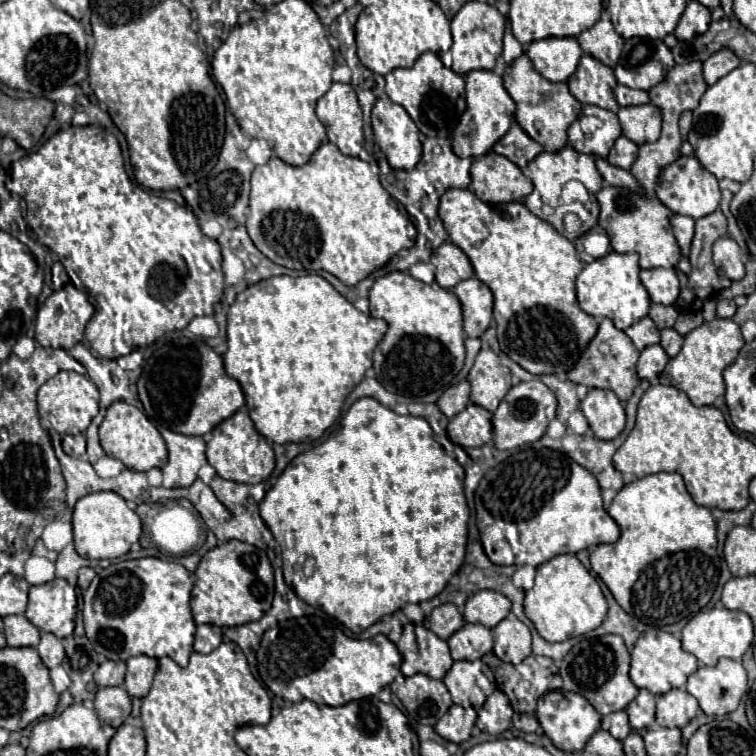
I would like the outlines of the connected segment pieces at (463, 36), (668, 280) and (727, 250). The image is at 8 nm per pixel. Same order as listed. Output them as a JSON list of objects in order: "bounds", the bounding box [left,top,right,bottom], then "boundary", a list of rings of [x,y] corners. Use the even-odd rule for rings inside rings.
[{"bounds":[447,2,505,76],"boundary":[[[467,2],[451,20],[453,46],[447,51],[451,52],[453,58],[451,69],[461,76],[473,70],[493,70],[497,58],[503,52],[503,30],[505,18],[495,6],[485,2]]]},{"bounds":[641,268,679,306],"boundary":[[[667,268],[641,270],[641,282],[647,288],[653,302],[665,306],[675,304],[679,296],[679,278],[675,270],[667,270]]]},{"bounds":[713,238,745,280],"boundary":[[[721,238],[713,244],[713,262],[723,278],[741,280],[745,276],[745,252],[731,238]]]}]

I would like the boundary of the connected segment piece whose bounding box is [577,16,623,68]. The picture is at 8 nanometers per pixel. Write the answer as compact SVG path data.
M601 18L595 26L583 30L577 36L581 48L585 54L601 60L607 66L615 66L623 48L623 38L615 32L613 24L609 18Z

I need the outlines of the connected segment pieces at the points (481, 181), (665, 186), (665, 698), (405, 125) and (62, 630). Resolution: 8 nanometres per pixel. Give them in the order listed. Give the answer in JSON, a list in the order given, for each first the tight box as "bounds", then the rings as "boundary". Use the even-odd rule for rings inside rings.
[{"bounds":[471,152,533,204],"boundary":[[[487,152],[475,158],[471,166],[471,186],[487,204],[521,200],[533,192],[531,180],[519,166],[497,152]]]},{"bounds":[657,156,721,220],"boundary":[[[681,156],[677,162],[669,164],[663,170],[661,180],[657,184],[657,198],[667,208],[671,208],[675,214],[685,214],[685,216],[691,216],[697,220],[697,218],[703,218],[717,210],[717,206],[721,202],[721,190],[719,190],[717,178],[711,172],[707,172],[697,158]]]},{"bounds":[657,690,699,728],"boundary":[[[669,690],[657,698],[657,724],[665,728],[683,728],[697,712],[699,704],[687,690]]]},{"bounds":[371,94,421,170],"boundary":[[[383,94],[371,112],[375,142],[395,170],[413,170],[421,160],[419,128],[409,114]]]},{"bounds":[25,578,77,638],"boundary":[[[55,578],[41,586],[31,586],[25,616],[41,632],[51,632],[59,638],[73,634],[77,616],[75,588],[61,578]]]}]

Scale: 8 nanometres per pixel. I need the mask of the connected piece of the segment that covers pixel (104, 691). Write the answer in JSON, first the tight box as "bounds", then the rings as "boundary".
{"bounds":[95,686,131,728],"boundary":[[[123,686],[115,688],[99,688],[95,696],[95,712],[99,720],[119,728],[125,718],[131,714],[131,698]]]}

